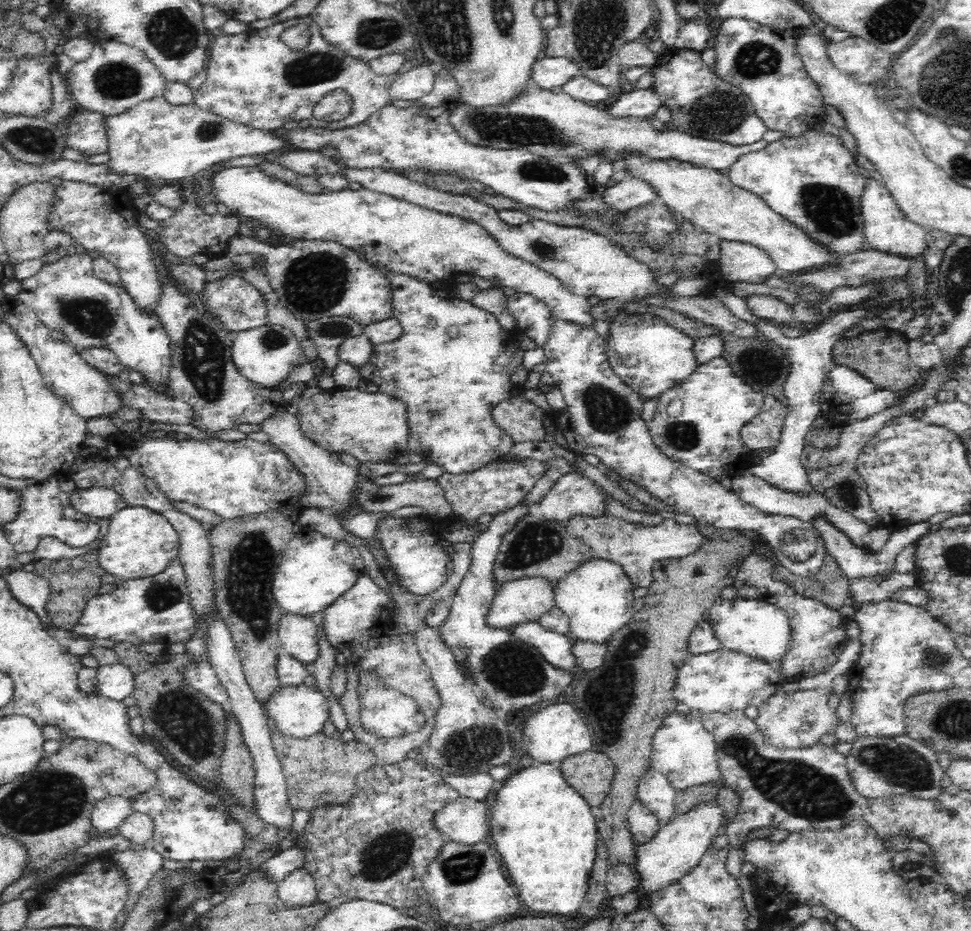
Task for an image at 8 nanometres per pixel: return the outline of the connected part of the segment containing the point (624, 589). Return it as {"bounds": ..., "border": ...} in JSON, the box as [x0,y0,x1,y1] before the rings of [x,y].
{"bounds":[555,558,636,644],"border":[[[594,558],[578,567],[555,586],[556,607],[568,615],[568,634],[573,640],[604,644],[606,638],[632,622],[636,612],[633,605],[636,598],[632,595],[635,586],[614,562]]]}

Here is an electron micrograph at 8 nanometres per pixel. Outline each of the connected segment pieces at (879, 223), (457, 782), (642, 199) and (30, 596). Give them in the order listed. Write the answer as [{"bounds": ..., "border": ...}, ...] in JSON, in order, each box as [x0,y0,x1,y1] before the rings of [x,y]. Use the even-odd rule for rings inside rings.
[{"bounds":[860,177,928,259],"border":[[[884,177],[865,179],[860,203],[864,221],[864,234],[868,243],[870,243],[870,248],[888,251],[888,253],[900,253],[913,259],[924,250],[924,247],[928,244],[924,228],[905,217],[894,197],[886,188]]]},{"bounds":[444,772,498,800],"border":[[[488,772],[473,773],[470,776],[454,776],[444,774],[445,780],[458,792],[462,798],[474,798],[474,800],[484,800],[492,798],[498,786],[494,786],[495,780]]]},{"bounds":[601,176,659,210],"border":[[[627,176],[620,182],[614,182],[601,193],[604,195],[604,201],[616,210],[628,210],[641,204],[659,201],[654,185],[636,176]]]},{"bounds":[6,570,50,614],"border":[[[13,570],[6,577],[12,595],[21,603],[35,610],[38,614],[44,612],[50,600],[50,583],[46,578],[39,576],[34,571]]]}]

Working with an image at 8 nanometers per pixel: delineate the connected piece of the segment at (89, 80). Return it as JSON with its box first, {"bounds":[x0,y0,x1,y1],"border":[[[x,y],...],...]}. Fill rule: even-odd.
{"bounds":[63,38,167,117],"border":[[[106,38],[99,39],[91,55],[76,63],[63,77],[76,109],[102,112],[107,117],[122,114],[139,102],[163,97],[167,81],[141,50]]]}

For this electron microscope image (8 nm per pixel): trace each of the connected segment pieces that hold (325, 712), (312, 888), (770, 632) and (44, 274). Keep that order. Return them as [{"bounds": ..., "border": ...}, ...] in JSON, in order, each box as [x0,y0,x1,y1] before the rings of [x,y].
[{"bounds":[263,686,330,737],"border":[[[283,686],[263,710],[282,733],[309,737],[322,733],[330,718],[330,700],[318,686]]]},{"bounds":[277,868,318,906],"border":[[[297,868],[277,882],[278,897],[288,906],[311,906],[317,903],[318,889],[314,877],[302,868]]]},{"bounds":[704,597,791,663],"border":[[[718,597],[706,609],[704,619],[712,627],[723,649],[741,652],[770,663],[787,651],[791,628],[786,612],[778,606],[760,600]]]},{"bounds":[15,252,172,390],"border":[[[86,252],[66,255],[54,263],[43,264],[33,276],[21,280],[22,291],[15,298],[30,308],[48,330],[63,332],[65,341],[77,349],[107,348],[117,355],[121,364],[140,373],[158,390],[166,388],[172,367],[172,340],[168,330],[155,313],[143,310],[122,285],[112,286],[94,276],[93,259]]]}]

